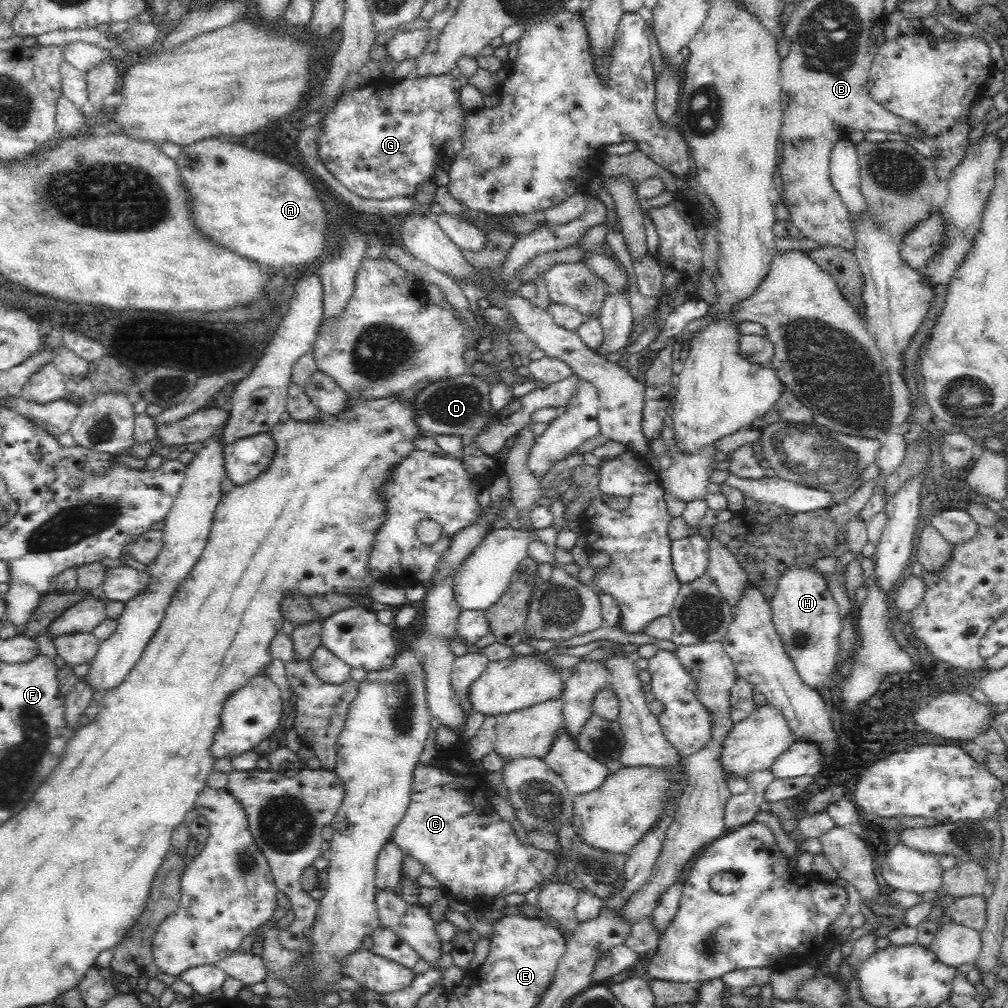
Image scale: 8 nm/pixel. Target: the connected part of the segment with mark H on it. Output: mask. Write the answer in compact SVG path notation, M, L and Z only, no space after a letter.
M792 566L788 572L784 572L780 576L776 592L768 600L771 608L771 621L775 626L775 631L784 643L788 656L792 659L800 680L808 688L813 688L814 690L817 690L821 685L827 684L835 669L837 661L837 638L841 629L840 610L834 599L832 599L830 591L826 589L825 577L819 576L813 567L799 568Z

